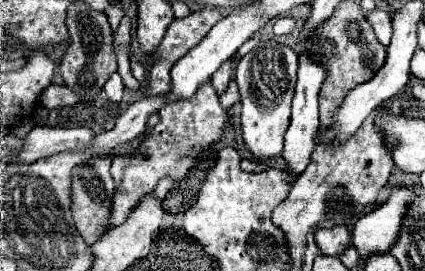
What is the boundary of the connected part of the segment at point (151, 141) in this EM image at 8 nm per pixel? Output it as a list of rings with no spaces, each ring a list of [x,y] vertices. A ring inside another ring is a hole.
[[[207,83],[191,99],[175,101],[163,107],[159,111],[159,117],[161,121],[157,123],[157,127],[147,129],[149,133],[147,141],[139,149],[143,151],[143,155],[137,153],[131,159],[121,159],[121,157],[113,159],[111,175],[117,185],[117,193],[113,193],[113,213],[109,215],[109,227],[121,225],[127,219],[127,215],[133,211],[137,201],[143,195],[151,193],[161,177],[171,175],[175,181],[183,179],[189,167],[193,165],[195,155],[203,147],[209,147],[213,141],[221,139],[223,125],[231,117],[231,109],[223,109],[219,105],[219,95],[211,87],[211,83]]]

